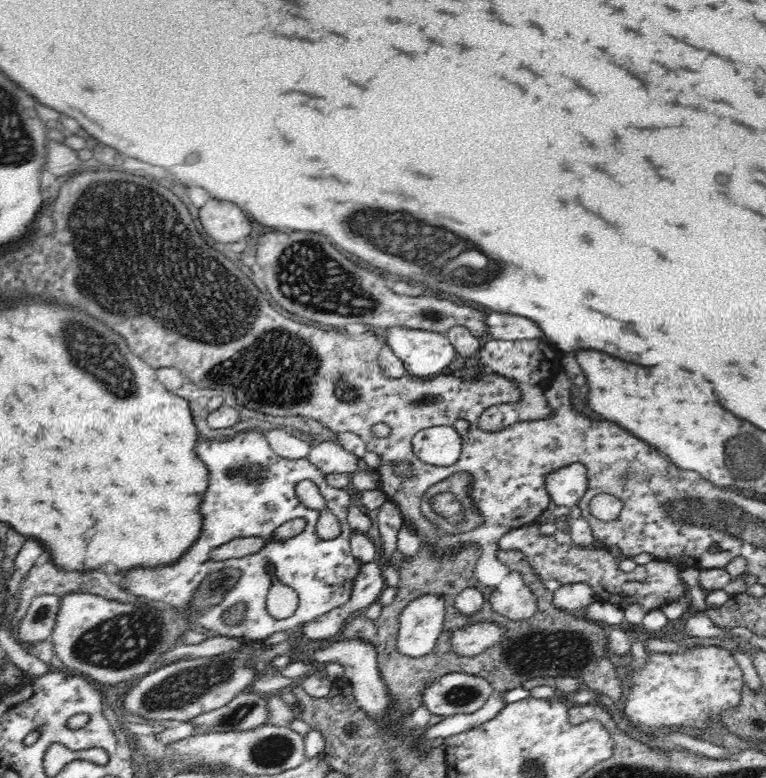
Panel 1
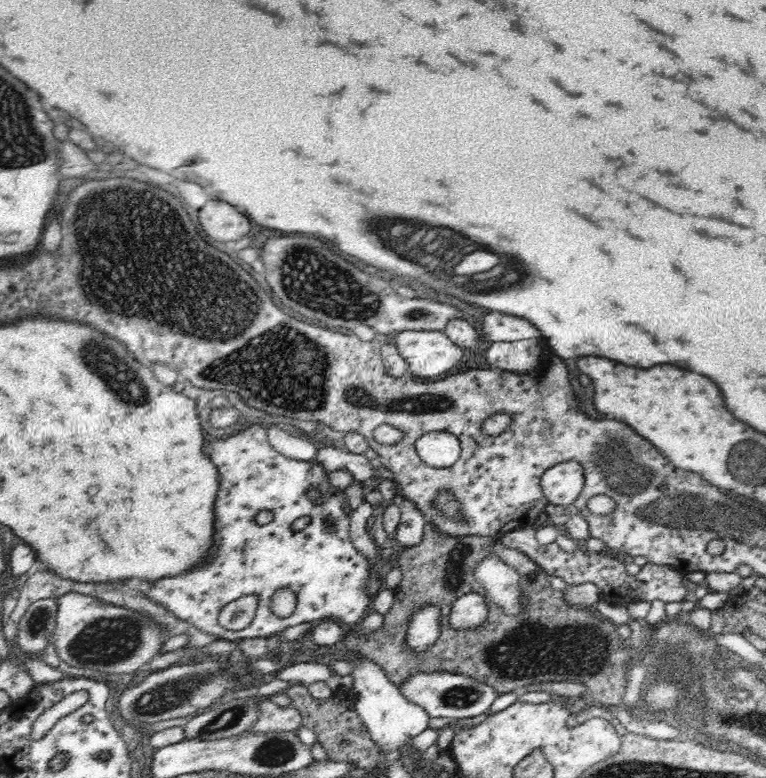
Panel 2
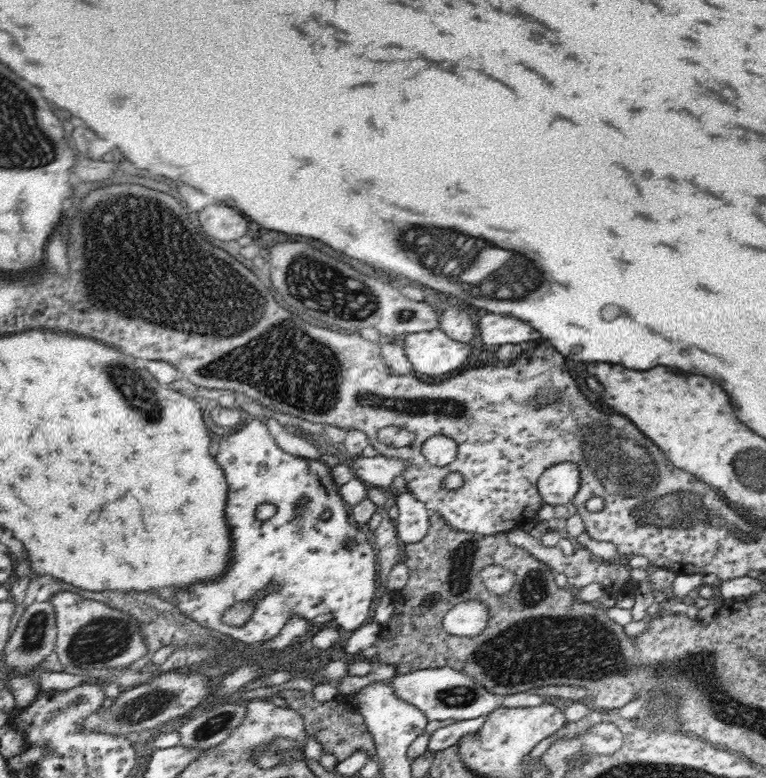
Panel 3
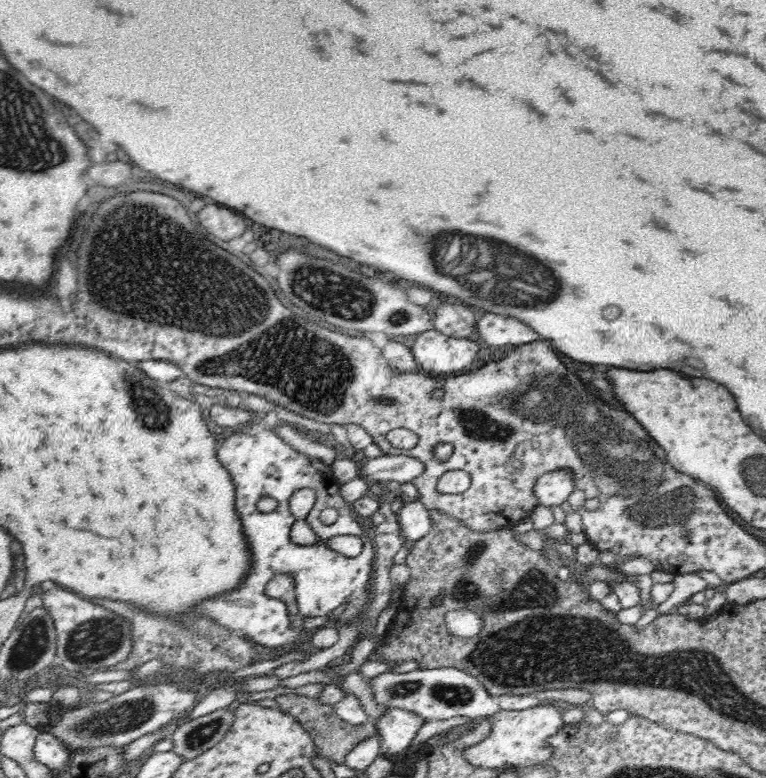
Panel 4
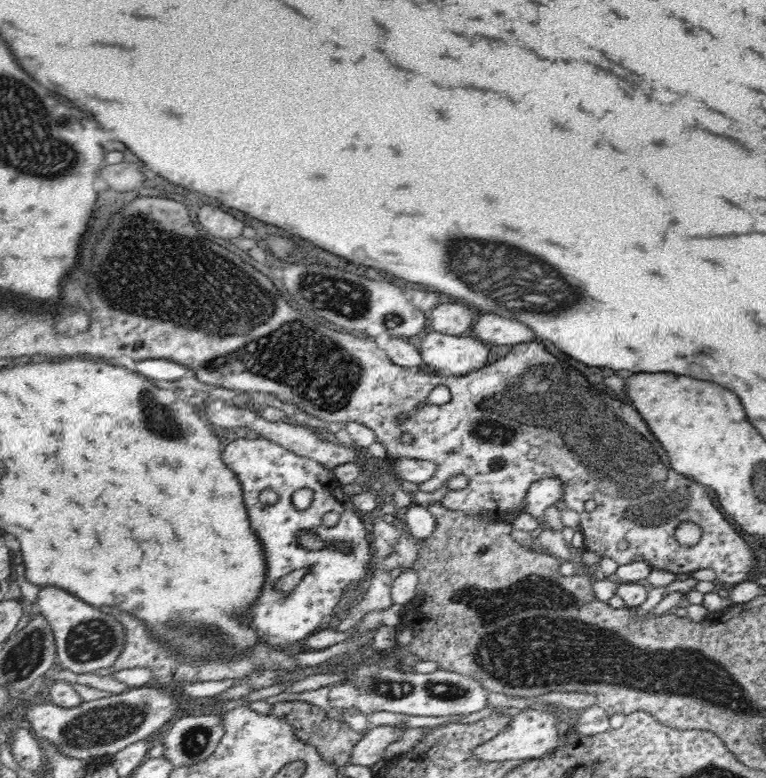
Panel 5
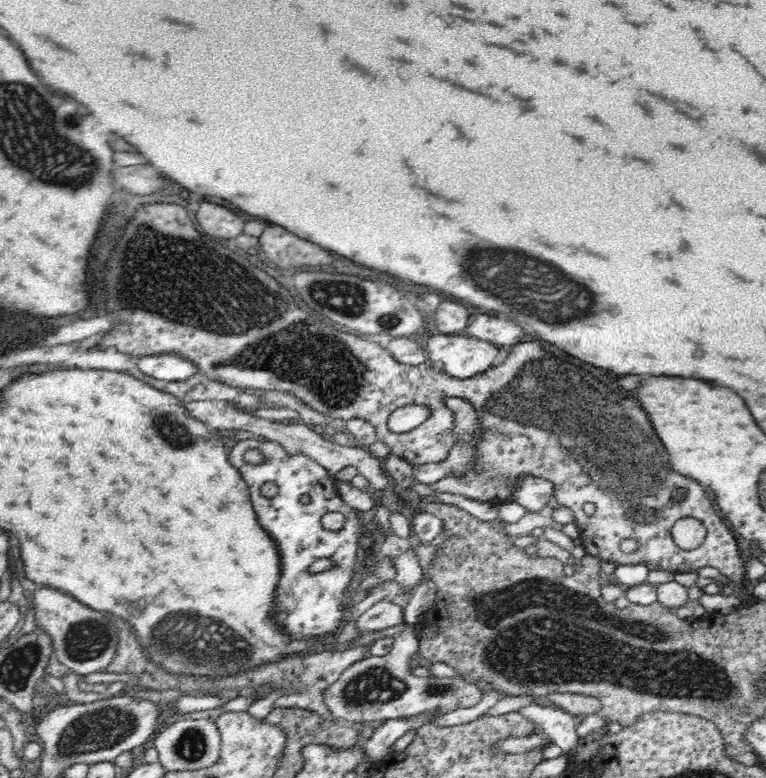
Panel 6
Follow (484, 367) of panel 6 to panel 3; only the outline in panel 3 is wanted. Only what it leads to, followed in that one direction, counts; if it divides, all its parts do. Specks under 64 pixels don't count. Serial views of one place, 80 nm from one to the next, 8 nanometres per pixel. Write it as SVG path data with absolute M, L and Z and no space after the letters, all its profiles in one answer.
M442 329L406 333L400 345L404 349L404 355L412 363L413 373L428 377L439 377L456 371L472 352L470 344L452 340Z

